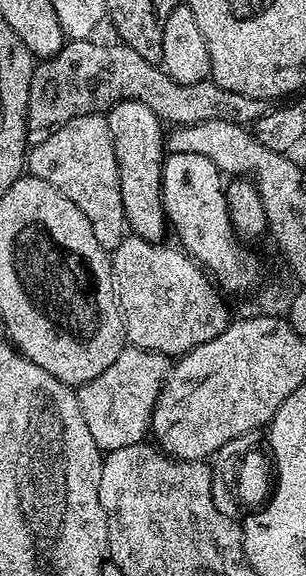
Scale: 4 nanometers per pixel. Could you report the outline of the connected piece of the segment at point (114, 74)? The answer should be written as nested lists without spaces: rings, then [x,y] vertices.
[[[97,40],[65,41],[59,54],[45,58],[33,69],[30,80],[30,96],[28,97],[28,117],[26,119],[26,137],[32,146],[42,144],[46,136],[58,132],[70,120],[87,114],[104,114],[118,102],[141,102],[158,116],[161,123],[173,127],[198,124],[202,120],[230,120],[239,126],[255,123],[257,118],[267,114],[270,109],[269,99],[242,96],[242,92],[230,92],[217,82],[205,80],[198,84],[178,84],[169,74],[165,74],[159,65],[142,60],[134,48],[123,44],[103,46]]]

